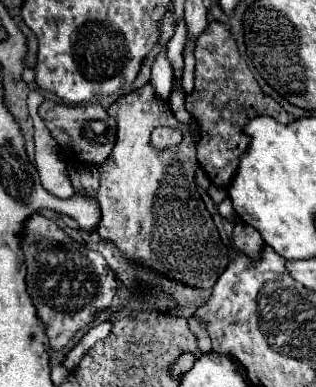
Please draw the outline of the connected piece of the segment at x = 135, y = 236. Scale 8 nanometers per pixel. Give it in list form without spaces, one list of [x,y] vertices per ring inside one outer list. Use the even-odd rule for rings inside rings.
[[[146,83],[140,89],[130,91],[128,95],[118,97],[110,107],[108,113],[118,123],[118,141],[112,149],[112,155],[98,167],[100,171],[100,189],[96,193],[96,199],[102,209],[102,221],[98,227],[98,233],[102,239],[110,239],[128,259],[136,259],[144,265],[154,267],[156,271],[168,275],[170,279],[184,281],[190,287],[208,289],[214,287],[218,277],[224,273],[228,259],[228,249],[220,241],[218,229],[212,221],[212,215],[206,211],[198,187],[194,183],[194,175],[198,169],[196,163],[196,147],[194,147],[194,133],[190,125],[178,121],[170,109],[170,103],[166,99],[160,99],[156,95],[156,89],[152,83]],[[156,127],[176,127],[184,131],[182,143],[168,147],[168,149],[154,149],[150,143],[150,133]]]

